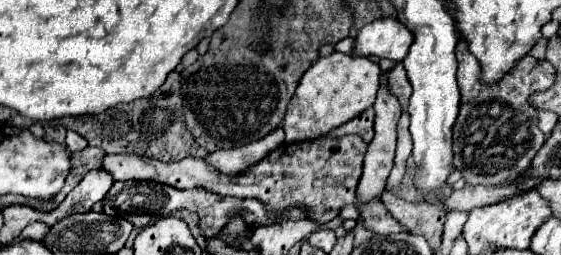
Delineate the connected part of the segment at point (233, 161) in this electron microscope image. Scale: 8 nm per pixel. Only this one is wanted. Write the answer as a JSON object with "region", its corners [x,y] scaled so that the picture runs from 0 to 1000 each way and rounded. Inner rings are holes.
{"region":[[[504,502],[487,510],[476,525],[476,541],[465,541],[462,557],[447,557],[440,573],[426,573],[419,588],[387,588],[373,596],[365,612],[383,667],[398,667],[398,682],[426,682],[426,667],[440,667],[440,651],[451,651],[455,635],[465,635],[483,588],[497,580],[504,565]]]}

